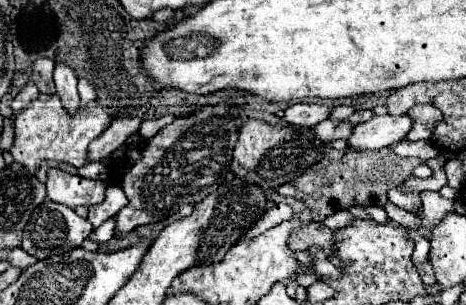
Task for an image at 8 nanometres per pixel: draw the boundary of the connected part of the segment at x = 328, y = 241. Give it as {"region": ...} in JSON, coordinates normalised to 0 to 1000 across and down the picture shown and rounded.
{"region":[[[663,728],[659,741],[650,741],[650,754],[642,754],[642,767],[633,767],[633,780],[624,780],[624,820],[663,820],[672,807],[697,820],[697,833],[706,839],[706,852],[719,872],[727,872],[727,879],[745,872],[719,833],[719,820],[723,820],[719,813],[719,761],[702,741],[693,741],[689,728]]]}

